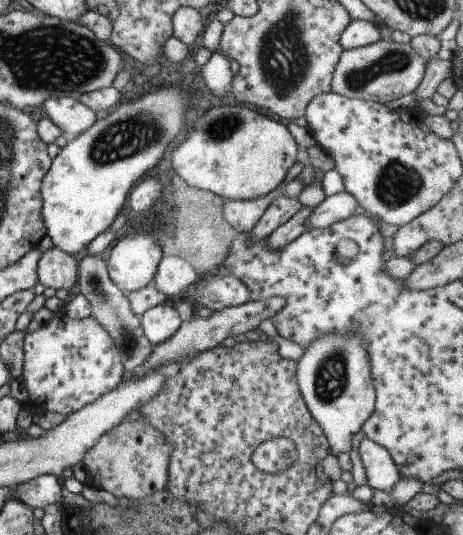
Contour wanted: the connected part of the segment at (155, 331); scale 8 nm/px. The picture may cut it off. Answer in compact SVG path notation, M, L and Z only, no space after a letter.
M162 303L146 310L141 316L142 330L144 336L153 344L158 346L160 342L166 342L176 334L176 330L183 323L182 318L175 309L173 303Z

